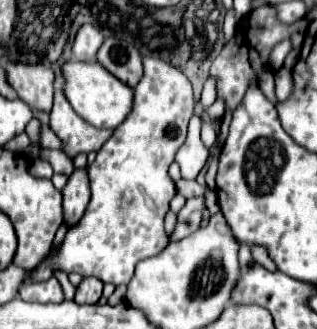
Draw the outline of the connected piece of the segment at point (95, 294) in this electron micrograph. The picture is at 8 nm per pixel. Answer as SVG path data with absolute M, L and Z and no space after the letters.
M83 278L83 282L77 286L75 302L79 304L97 304L103 292L103 282L99 278Z

